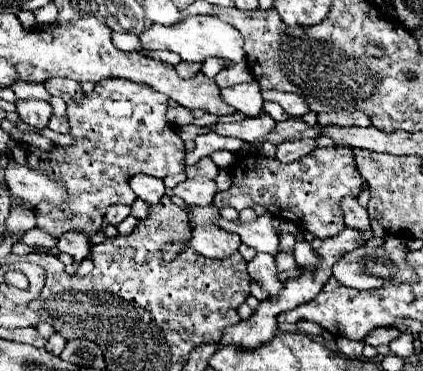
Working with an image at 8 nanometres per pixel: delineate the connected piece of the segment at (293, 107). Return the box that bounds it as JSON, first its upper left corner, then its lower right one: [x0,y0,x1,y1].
[262,91,310,117]

